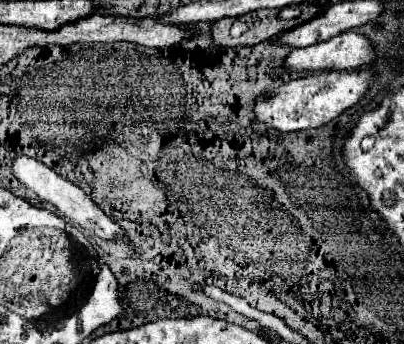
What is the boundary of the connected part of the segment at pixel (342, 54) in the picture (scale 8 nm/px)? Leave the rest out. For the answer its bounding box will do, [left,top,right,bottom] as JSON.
[286,31,376,71]

